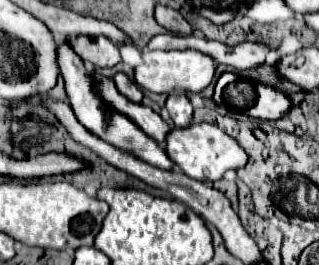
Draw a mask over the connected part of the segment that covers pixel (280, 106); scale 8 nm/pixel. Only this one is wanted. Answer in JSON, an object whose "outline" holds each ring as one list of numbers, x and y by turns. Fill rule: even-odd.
{"outline":[[254,83,256,101,252,107,244,109,244,113,262,121,282,119,292,109,292,99,272,85,264,85,264,87,262,85,264,83]]}

